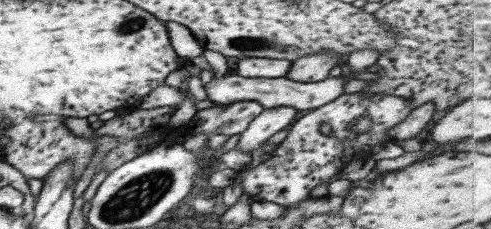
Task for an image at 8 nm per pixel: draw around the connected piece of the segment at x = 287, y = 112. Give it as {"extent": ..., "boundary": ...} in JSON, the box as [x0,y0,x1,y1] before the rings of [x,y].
{"extent":[234,106,295,153],"boundary":[[[285,106],[261,110],[261,113],[249,122],[245,131],[238,133],[239,140],[234,149],[241,153],[249,153],[261,147],[273,133],[285,129],[293,121],[295,112],[292,107]]]}

